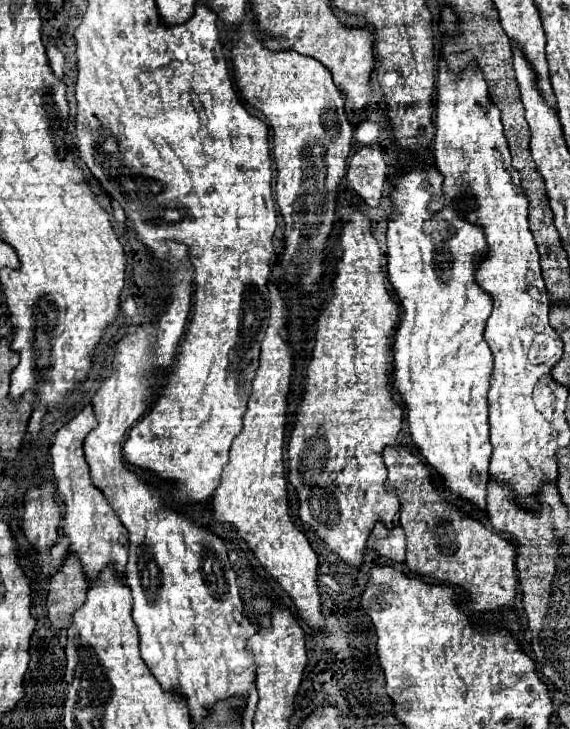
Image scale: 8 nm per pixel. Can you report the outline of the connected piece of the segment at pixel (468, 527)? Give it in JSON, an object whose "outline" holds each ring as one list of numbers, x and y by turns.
{"outline":[[399,446,397,450,383,452,385,466,389,470,387,488,397,492,401,510,399,510,399,522,407,536,407,566,413,574,435,578,439,582,447,582,453,586,459,586,467,592,467,604,473,614,485,614,485,612,499,612,503,608,515,606,515,594,517,594,517,574,515,574,515,546,507,542,503,536,495,534,493,530,485,528,477,518,467,518,467,514,459,512,453,502,443,500,437,484,433,484,429,468,415,456,411,450]]}

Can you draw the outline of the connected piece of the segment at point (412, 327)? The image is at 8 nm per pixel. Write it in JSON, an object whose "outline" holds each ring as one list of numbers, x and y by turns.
{"outline":[[435,166,429,170,397,174,393,180,393,214,387,230,387,278,401,302,401,320,393,340,393,388,399,392,405,406,413,446,423,454,425,462,453,496,485,510,489,482,487,466,491,460,487,392,491,386,493,356,483,340,483,330,493,300,475,282,475,262,485,254,487,244,481,226,467,222,455,204,445,202,445,208,437,214,427,210,431,198,445,196,441,186,443,176]]}

